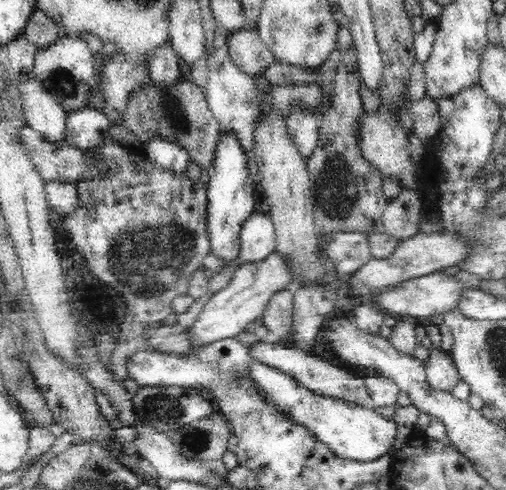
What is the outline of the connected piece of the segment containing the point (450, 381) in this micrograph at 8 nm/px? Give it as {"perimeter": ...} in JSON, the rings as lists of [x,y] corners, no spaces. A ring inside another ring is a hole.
{"perimeter":[[[434,348],[424,365],[426,382],[430,389],[451,392],[461,380],[452,357],[441,349]]]}

